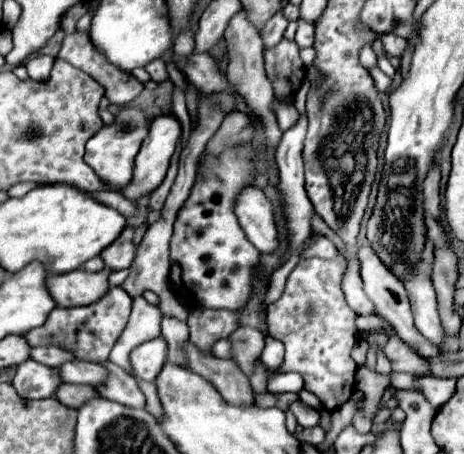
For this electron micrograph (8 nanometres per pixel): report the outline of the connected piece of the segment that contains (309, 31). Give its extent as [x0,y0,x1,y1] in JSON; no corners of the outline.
[295,21,315,49]

